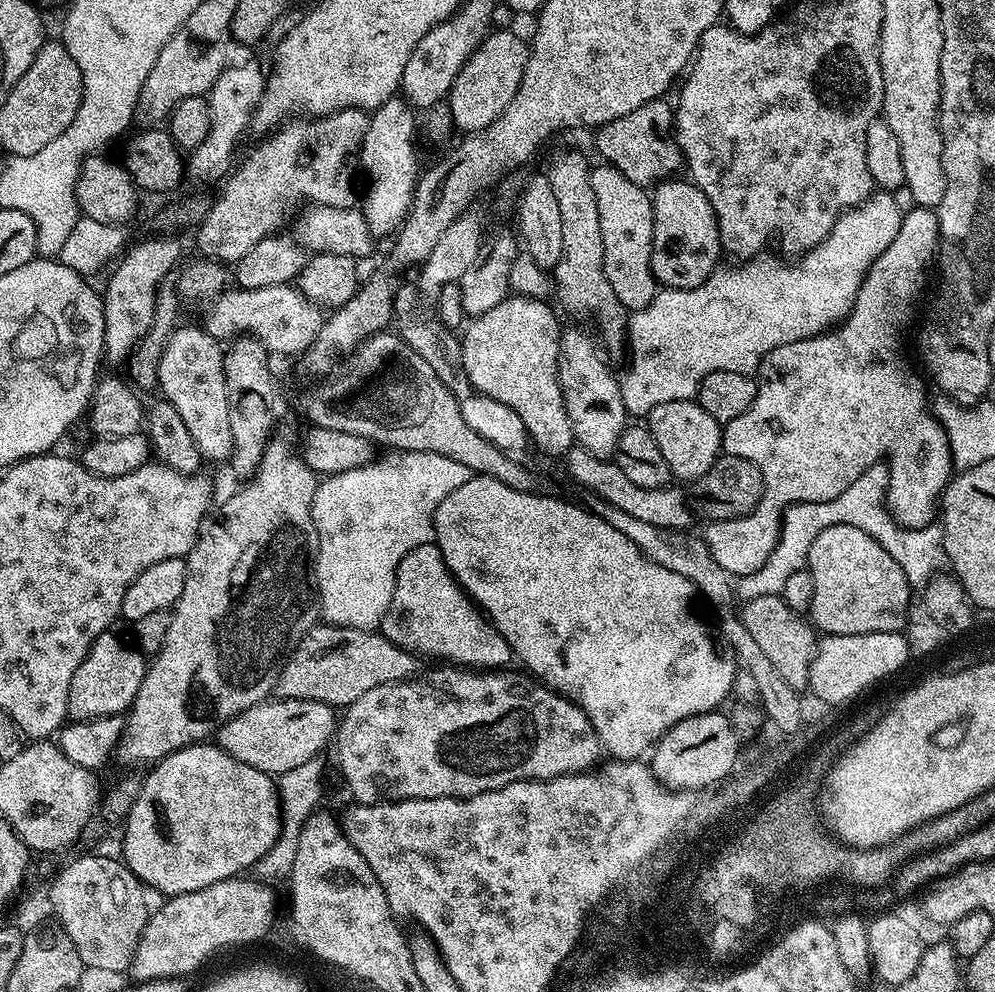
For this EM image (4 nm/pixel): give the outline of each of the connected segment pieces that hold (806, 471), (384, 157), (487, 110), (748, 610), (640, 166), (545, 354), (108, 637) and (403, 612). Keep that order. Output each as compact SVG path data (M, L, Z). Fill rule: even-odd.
M912 206L909 209L909 212L907 209L903 213L900 229L894 238L894 242L890 242L890 246L886 246L886 250L882 250L882 254L870 266L870 270L858 290L852 311L831 330L822 332L818 336L802 338L798 342L790 342L786 346L778 346L768 353L758 372L759 380L756 386L756 397L750 406L750 410L746 410L746 414L738 414L738 418L734 418L728 424L723 425L723 451L729 456L746 458L750 462L754 462L754 466L758 466L758 470L764 479L764 492L760 495L760 504L749 516L743 516L737 520L709 523L707 525L708 529L702 532L702 539L708 544L709 552L713 556L714 562L732 578L754 574L754 570L758 570L758 566L762 566L762 562L766 562L766 558L770 558L770 554L776 548L776 543L780 540L780 529L784 513L790 505L801 504L802 502L830 502L830 498L838 498L838 494L842 494L842 490L846 490L846 486L850 486L850 482L854 482L854 478L858 478L870 466L881 463L885 459L884 455L891 448L896 452L904 452L904 508L895 509L896 523L904 528L924 528L927 524L933 523L937 519L938 501L954 472L952 451L948 445L948 435L944 432L944 425L930 411L930 404L928 408L928 392L924 389L923 382L920 381L921 373L919 371L916 373L912 369L911 362L904 357L904 336L900 331L907 326L908 315L911 314L912 307L915 306L916 299L919 298L920 291L924 288L924 275L928 272L928 263L931 260L933 263L934 257L937 255L940 242L940 218L930 208Z
M397 94L390 97L382 106L371 109L364 141L360 147L360 164L362 172L368 175L368 193L362 196L362 211L366 224L369 226L373 237L391 237L404 222L412 207L412 195L416 192L416 181L418 179L418 168L416 172L416 148L412 143L416 140L416 116L411 104L404 99L403 95Z
M512 30L489 31L456 75L446 97L446 111L452 118L453 129L461 128L465 134L480 132L497 120L506 106L510 106L510 98L514 98L526 70L529 45L525 37L523 40L508 31Z
M780 595L743 601L738 615L751 637L755 639L756 645L759 645L759 649L766 654L774 670L782 674L783 681L797 690L807 689L810 662L812 655L816 653L818 639L813 625L801 613L790 610L790 606L786 606Z
M667 99L651 100L642 106L638 106L638 110L630 110L630 114L626 114L622 118L614 118L610 122L600 125L595 129L596 136L596 152L601 156L605 165L617 168L622 174L626 174L626 178L630 178L630 182L641 186L655 186L669 178L675 177L676 172L685 167L684 155L680 153L680 148L676 144L674 132L674 108L671 103L667 104Z
M510 294L494 310L475 317L463 329L464 336L462 332L460 367L477 392L510 406L522 418L535 447L537 444L546 455L560 458L574 446L558 382L562 324L556 321L551 306L544 303L548 302L535 296Z
M109 630L99 636L92 643L92 648L86 654L82 666L74 670L74 678L70 682L68 695L68 714L73 721L101 719L103 716L119 716L127 713L142 686L142 678L146 671L145 653L131 643L123 644L114 633L115 631Z
M435 543L423 544L402 562L396 571L396 581L394 582L394 598L390 598L390 606L382 618L379 631L394 646L412 653L417 658L423 656L441 656L441 661L451 662L456 666L463 666L468 670L500 670L509 659L513 659L514 653L510 645L506 642L503 634L497 630L489 617L480 611L475 600L461 588L460 583L452 576L452 571L446 566L442 558L440 549Z

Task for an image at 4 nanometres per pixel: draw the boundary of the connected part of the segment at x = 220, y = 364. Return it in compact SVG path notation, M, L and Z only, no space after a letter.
M177 327L160 355L156 382L163 399L172 403L174 410L182 418L186 430L190 430L190 438L194 438L194 446L200 451L201 457L208 460L227 461L232 454L232 435L230 434L230 406L226 394L226 376L224 374L224 353L221 341L211 336L203 327Z

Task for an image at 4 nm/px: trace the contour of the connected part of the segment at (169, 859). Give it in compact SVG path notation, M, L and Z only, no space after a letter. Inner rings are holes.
M193 742L187 744L185 748L180 748L176 752L171 752L169 756L155 761L147 769L144 781L141 784L141 794L134 802L133 809L125 818L122 835L124 834L124 856L122 863L140 879L141 884L152 888L156 892L161 892L161 897L177 896L186 894L194 890L202 890L206 886L214 886L214 882L222 882L239 877L244 872L251 869L263 856L274 846L274 842L280 837L280 794L276 791L273 777L262 770L254 770L254 766L246 766L246 762L238 762L230 754L226 754L215 743ZM156 811L164 812L164 824L156 824Z

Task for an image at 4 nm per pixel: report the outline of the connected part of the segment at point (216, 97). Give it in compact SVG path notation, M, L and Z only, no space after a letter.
M252 60L246 61L245 64L234 64L225 67L218 82L214 82L211 92L207 95L212 129L197 148L191 149L186 160L187 175L191 179L193 176L194 179L201 180L204 184L210 183L211 180L218 179L219 181L229 175L234 164L232 155L235 154L236 147L239 146L240 139L244 136L244 131L249 131L250 117L264 94L265 69L260 69Z

